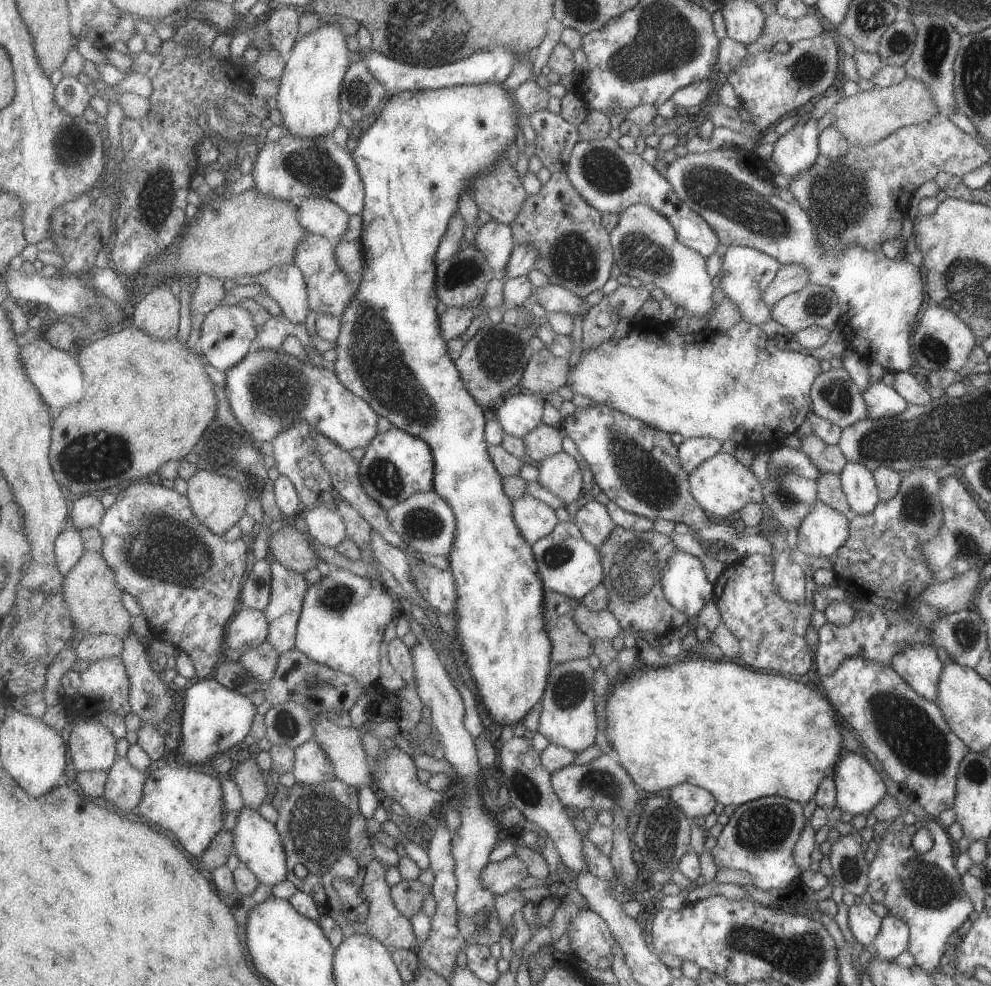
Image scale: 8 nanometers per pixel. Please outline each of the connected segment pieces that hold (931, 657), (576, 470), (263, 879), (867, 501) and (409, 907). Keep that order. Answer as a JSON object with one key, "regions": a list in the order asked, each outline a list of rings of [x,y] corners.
{"regions":[[[[911,643],[892,656],[890,666],[911,688],[936,702],[936,684],[943,664],[929,643]]],[[[561,451],[536,464],[538,481],[553,495],[562,498],[564,504],[571,504],[583,494],[583,472],[577,460]]],[[[243,806],[232,832],[235,854],[259,877],[261,883],[273,888],[288,878],[288,852],[276,823],[267,820],[257,809]]],[[[846,461],[838,477],[849,508],[857,515],[873,512],[880,498],[872,471],[862,464]]],[[[402,879],[392,886],[392,897],[397,908],[408,918],[419,914],[423,902],[433,895],[434,890],[423,882]]]]}

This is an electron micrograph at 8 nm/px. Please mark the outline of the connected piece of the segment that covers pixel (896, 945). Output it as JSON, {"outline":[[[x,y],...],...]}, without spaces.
{"outline":[[[887,913],[880,918],[879,930],[870,942],[872,952],[880,959],[892,961],[906,949],[908,926],[896,916]]]}

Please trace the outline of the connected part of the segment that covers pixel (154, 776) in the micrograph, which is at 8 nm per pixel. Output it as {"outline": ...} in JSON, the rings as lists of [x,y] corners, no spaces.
{"outline":[[[165,760],[150,770],[138,811],[148,823],[173,832],[187,852],[195,859],[200,858],[224,830],[227,811],[221,778],[209,768],[193,768]]]}

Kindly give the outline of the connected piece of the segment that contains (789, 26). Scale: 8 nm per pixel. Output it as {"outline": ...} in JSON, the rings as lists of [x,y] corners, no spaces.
{"outline":[[[812,10],[797,20],[783,18],[775,12],[765,16],[761,34],[753,42],[746,44],[746,52],[750,55],[767,52],[777,42],[791,44],[801,39],[812,39],[821,32],[824,30],[821,28],[819,15]]]}

